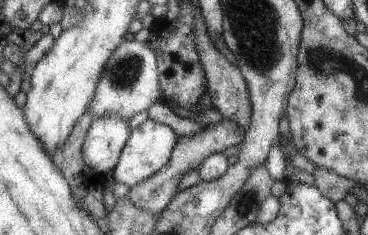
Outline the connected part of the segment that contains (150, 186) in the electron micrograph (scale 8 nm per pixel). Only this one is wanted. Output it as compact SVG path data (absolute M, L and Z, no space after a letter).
M226 118L216 124L197 129L190 136L177 137L171 144L170 160L167 160L167 163L158 172L133 186L127 194L127 198L136 208L158 215L169 206L173 196L180 191L178 186L180 186L180 180L184 178L184 174L188 174L192 170L198 170L208 156L222 153L226 148L242 143L244 137L245 130L238 126L237 122Z

